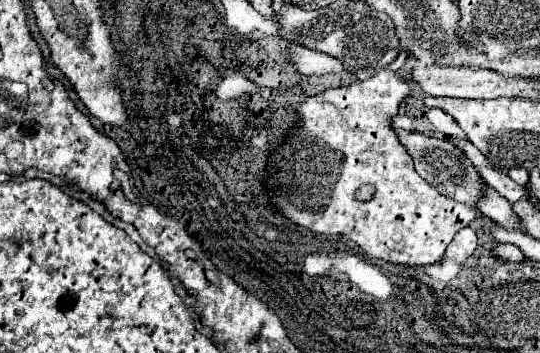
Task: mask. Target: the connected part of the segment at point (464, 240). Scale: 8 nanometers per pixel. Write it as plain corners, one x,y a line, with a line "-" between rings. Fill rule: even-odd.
466,226
456,233
452,242
446,247
444,259
452,259
456,263
464,263
477,247
477,235

